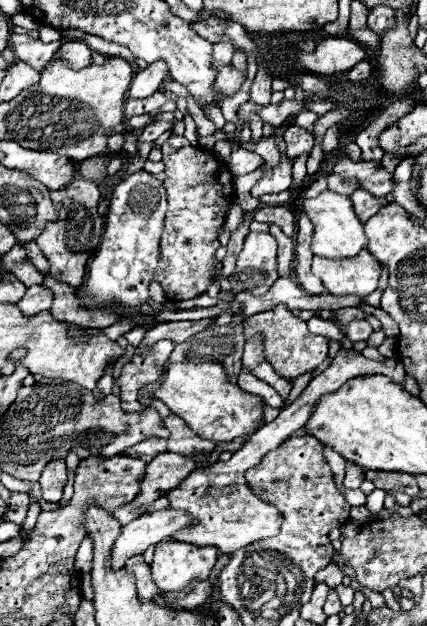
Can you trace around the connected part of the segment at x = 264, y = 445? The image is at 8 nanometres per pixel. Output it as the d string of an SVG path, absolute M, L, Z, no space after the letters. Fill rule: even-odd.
M340 348L338 354L334 356L332 364L324 372L320 372L288 408L282 408L274 422L268 422L258 432L254 432L246 440L246 444L238 452L234 452L234 456L228 462L220 460L214 466L190 472L190 476L176 490L168 492L168 496L170 496L172 508L186 510L190 516L198 518L200 522L192 528L184 528L184 530L176 532L172 538L180 540L180 542L190 542L194 546L216 546L220 552L230 554L230 552L236 552L238 548L244 548L258 540L276 536L280 532L282 514L272 504L266 504L258 496L254 496L254 492L248 488L246 478L244 478L246 470L256 466L262 460L262 456L266 456L266 452L278 448L292 432L304 428L310 412L314 410L314 404L318 402L318 398L324 392L334 392L346 380L356 378L356 376L368 376L368 374L384 374L384 376L390 376L398 384L402 384L402 380L406 376L402 362L398 358L370 360L370 358L364 358L362 352L356 352L354 348L350 348L350 350Z

